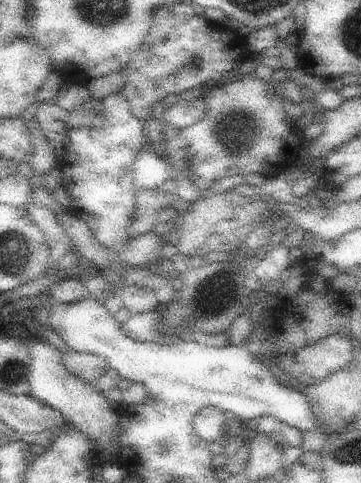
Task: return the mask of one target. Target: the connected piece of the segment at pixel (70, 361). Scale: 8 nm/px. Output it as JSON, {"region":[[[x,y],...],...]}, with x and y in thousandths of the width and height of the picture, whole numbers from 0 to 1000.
{"region":[[[202,725],[175,733],[180,758],[244,793],[269,791],[307,760],[305,749],[280,735]]]}

